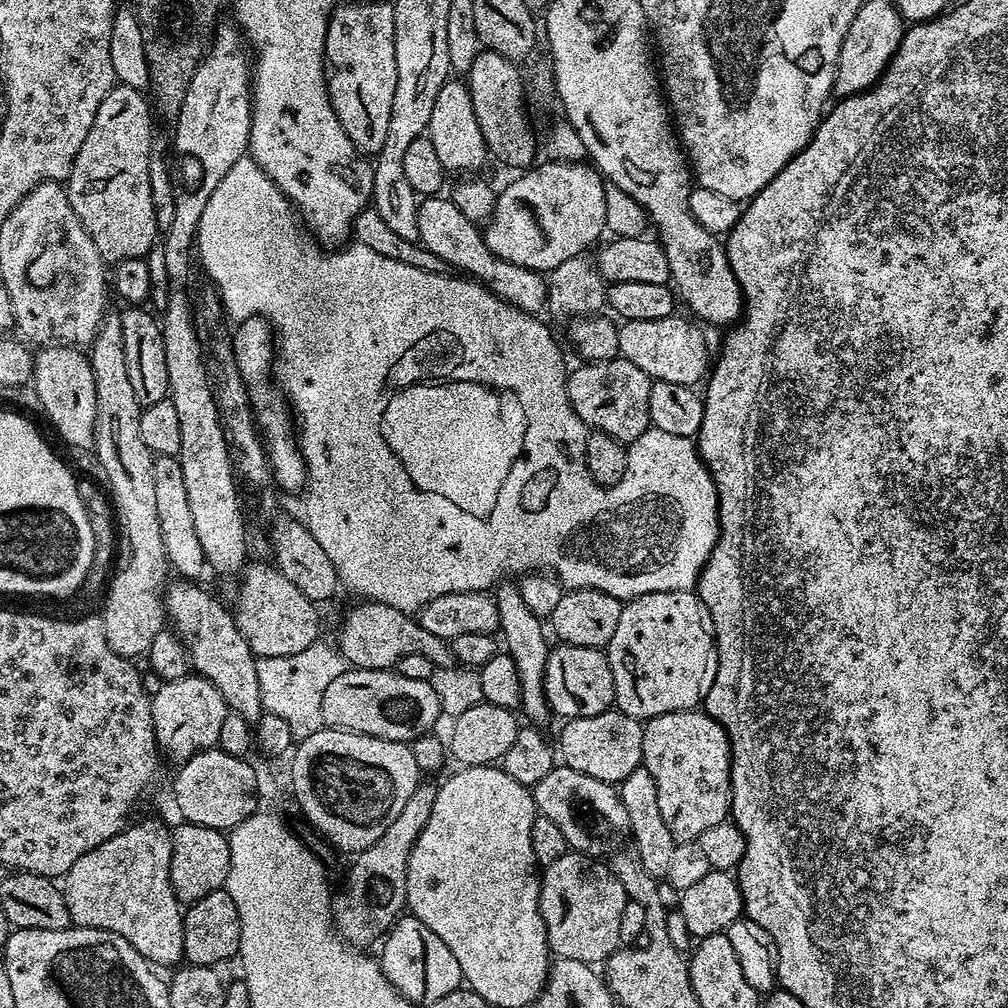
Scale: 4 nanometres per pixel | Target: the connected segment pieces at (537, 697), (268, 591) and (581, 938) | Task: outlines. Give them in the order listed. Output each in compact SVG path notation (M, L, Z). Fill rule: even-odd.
M501 582L496 585L494 595L498 606L498 618L500 619L499 631L504 632L502 644L506 653L517 664L518 678L521 680L519 707L522 711L524 710L525 717L523 716L523 719L529 725L544 726L548 716L550 717L548 699L544 693L544 675L546 674L546 662L550 651L545 625L544 628L540 625L543 624L541 617L533 614L530 606L526 606L526 602L522 600L519 583Z
M271 563L251 564L239 577L240 589L236 592L234 607L234 619L242 638L246 638L252 655L257 658L286 658L290 654L302 654L302 650L321 639L317 605Z
M571 850L562 854L558 862L546 865L540 878L540 913L548 931L549 949L559 958L574 958L593 966L603 965L621 947L618 922L622 919L622 909L628 900L622 882L618 882L611 867L603 859Z

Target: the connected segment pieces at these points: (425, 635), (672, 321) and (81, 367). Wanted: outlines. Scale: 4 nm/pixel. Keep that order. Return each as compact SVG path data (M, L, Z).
M376 600L356 602L344 616L344 625L340 628L340 645L338 651L345 661L354 668L391 669L406 654L422 654L430 658L437 668L450 667L454 657L449 641L430 634L430 630L422 630L422 626L409 613L398 610L394 606L380 604Z
M680 314L650 322L625 320L618 327L620 356L634 362L638 370L642 370L653 380L689 386L699 385L699 380L701 379L701 383L709 375L710 356L708 360L708 344L704 341L703 332L705 329L699 323L696 324L683 320Z
M56 344L55 346L44 346L35 353L32 362L31 387L36 387L36 396L40 399L40 404L44 407L44 412L48 415L50 423L56 427L56 432L68 444L73 444L76 448L93 447L96 439L96 386L94 382L94 370L91 359L84 356L79 347L67 344Z

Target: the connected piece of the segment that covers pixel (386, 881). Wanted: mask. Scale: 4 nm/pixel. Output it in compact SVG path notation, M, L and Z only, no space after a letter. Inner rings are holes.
M421 782L414 790L414 794L410 794L410 802L406 802L406 806L402 806L402 814L398 814L398 818L394 818L394 822L390 822L386 834L382 834L382 838L378 838L378 842L374 842L374 846L355 853L353 860L356 861L353 862L352 869L349 870L348 877L344 880L345 892L337 891L331 903L334 928L344 943L353 945L360 950L367 949L367 944L374 943L376 939L377 943L405 911L408 902L406 898L406 866L410 862L410 850L414 850L418 834L422 834L422 826L426 826L426 822L430 822L436 789L435 783Z

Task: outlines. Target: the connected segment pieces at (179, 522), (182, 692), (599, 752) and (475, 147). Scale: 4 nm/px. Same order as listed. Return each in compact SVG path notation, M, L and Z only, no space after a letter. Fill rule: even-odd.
M156 456L154 462L154 495L158 506L158 526L164 543L164 555L171 571L177 577L199 581L206 572L202 542L198 542L198 530L194 530L194 518L190 514L190 497L186 494L186 477L175 456Z
M189 674L181 679L163 681L160 688L151 695L151 720L154 722L156 731L156 745L165 757L168 756L176 762L183 762L190 759L196 752L206 751L208 748L215 748L220 743L218 734L222 731L223 719L230 710L228 703L213 683L210 683L204 676Z
M609 710L593 716L565 719L563 724L560 744L558 740L558 756L565 768L573 768L578 770L578 774L590 774L590 778L598 778L616 786L644 763L644 725L634 716L627 716L619 710Z
M449 78L442 90L438 90L438 102L434 102L434 114L430 114L426 135L434 142L434 150L438 150L438 159L441 160L445 173L476 174L490 160L482 136L482 126L478 124L478 114L474 112L474 102L463 79Z

